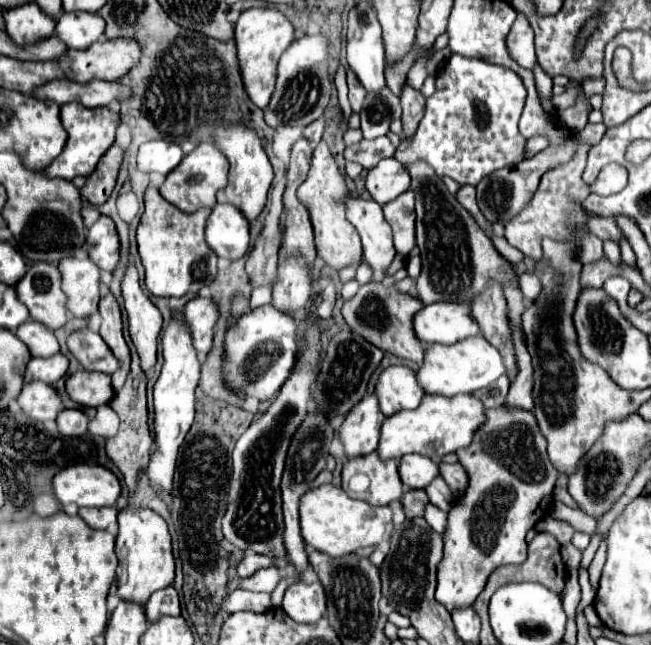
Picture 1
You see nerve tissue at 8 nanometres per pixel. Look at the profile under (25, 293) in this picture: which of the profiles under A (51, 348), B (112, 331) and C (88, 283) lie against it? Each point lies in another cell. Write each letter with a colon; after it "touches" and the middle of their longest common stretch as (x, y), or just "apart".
A: touches (42, 324)
B: apart
C: touches (63, 290)

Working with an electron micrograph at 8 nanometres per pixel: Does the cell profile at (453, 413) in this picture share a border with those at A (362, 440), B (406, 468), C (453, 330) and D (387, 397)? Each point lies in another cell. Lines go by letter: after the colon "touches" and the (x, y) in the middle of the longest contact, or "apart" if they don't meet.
A: touches (379, 433)
B: touches (419, 454)
C: apart
D: touches (406, 409)

